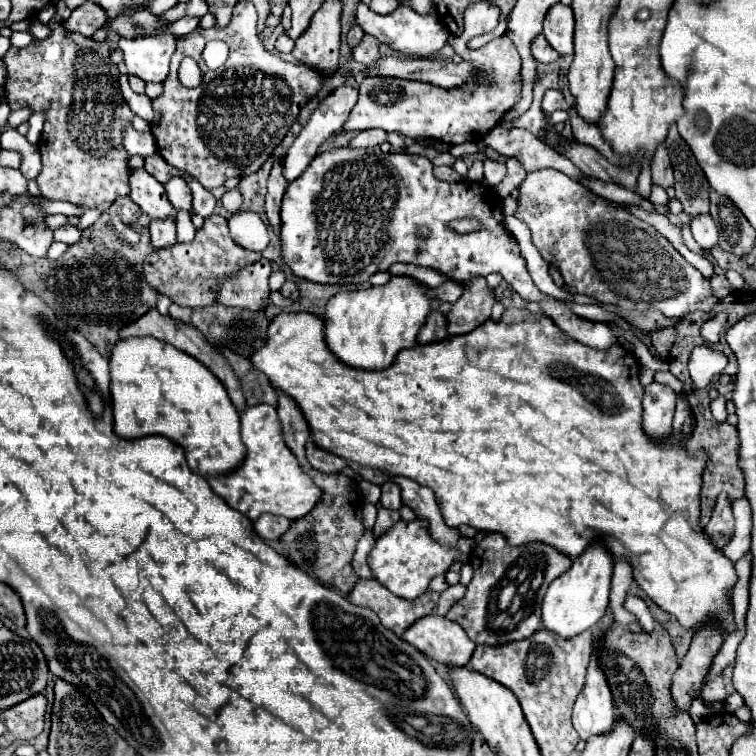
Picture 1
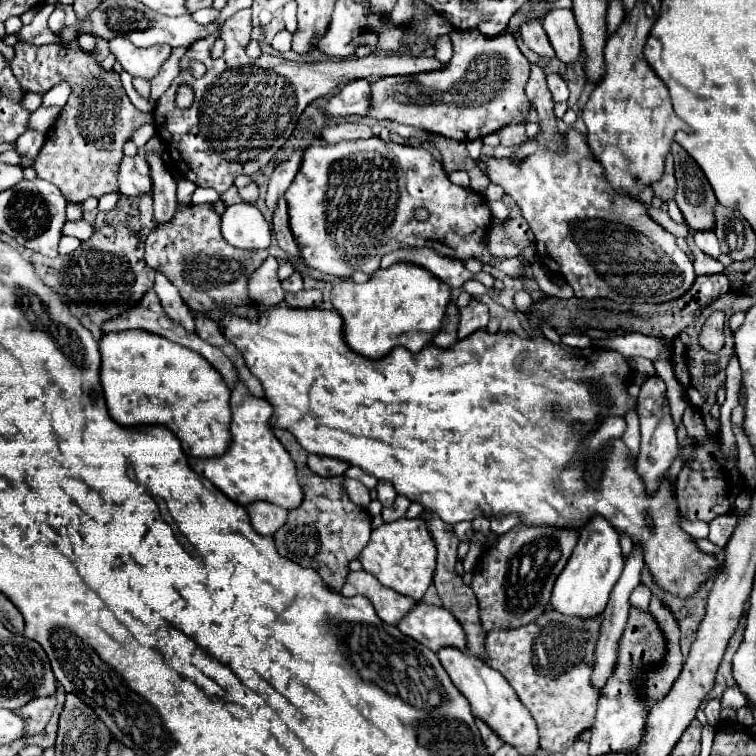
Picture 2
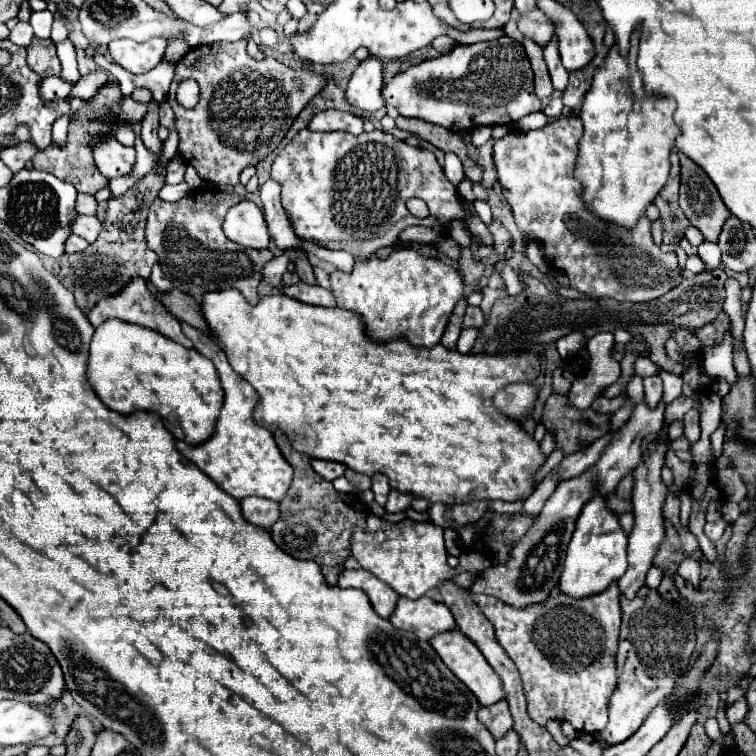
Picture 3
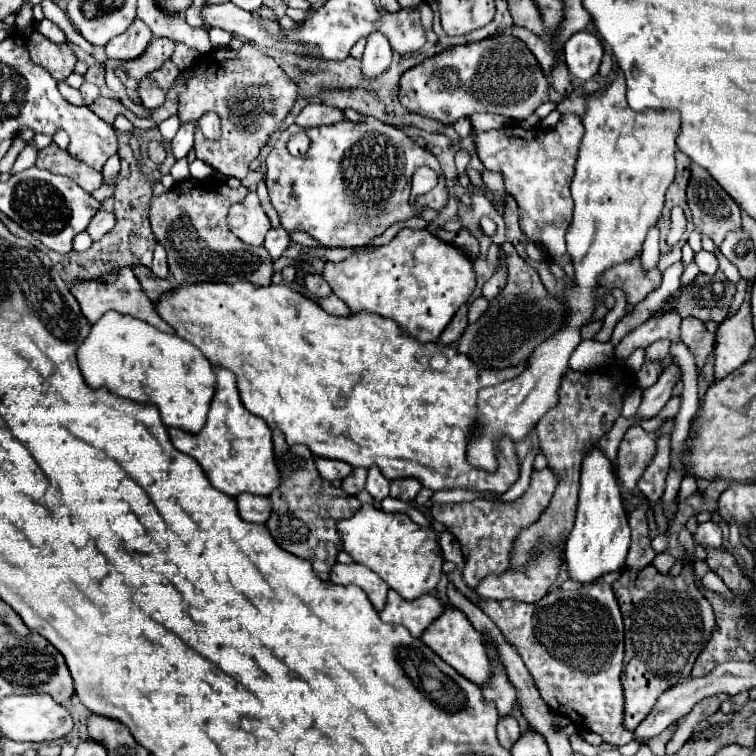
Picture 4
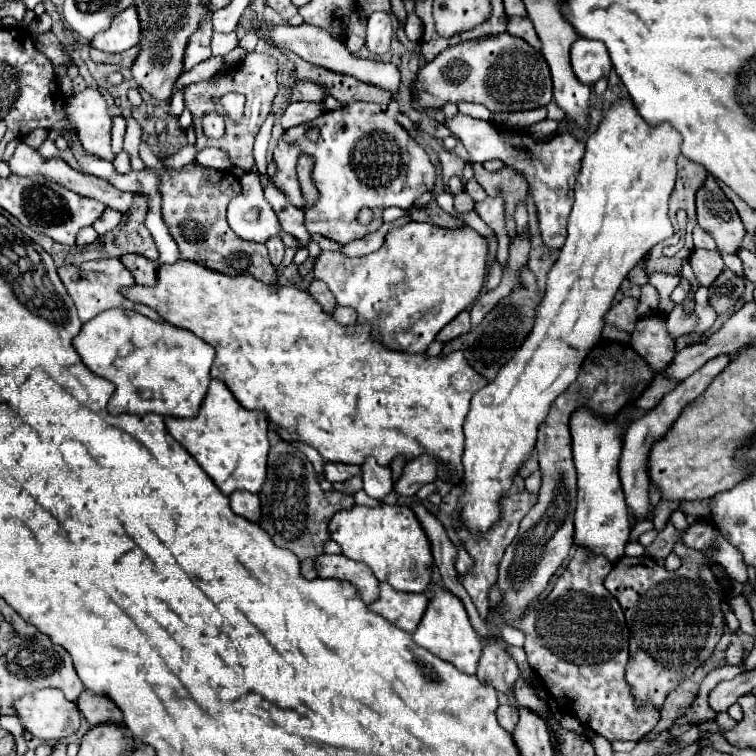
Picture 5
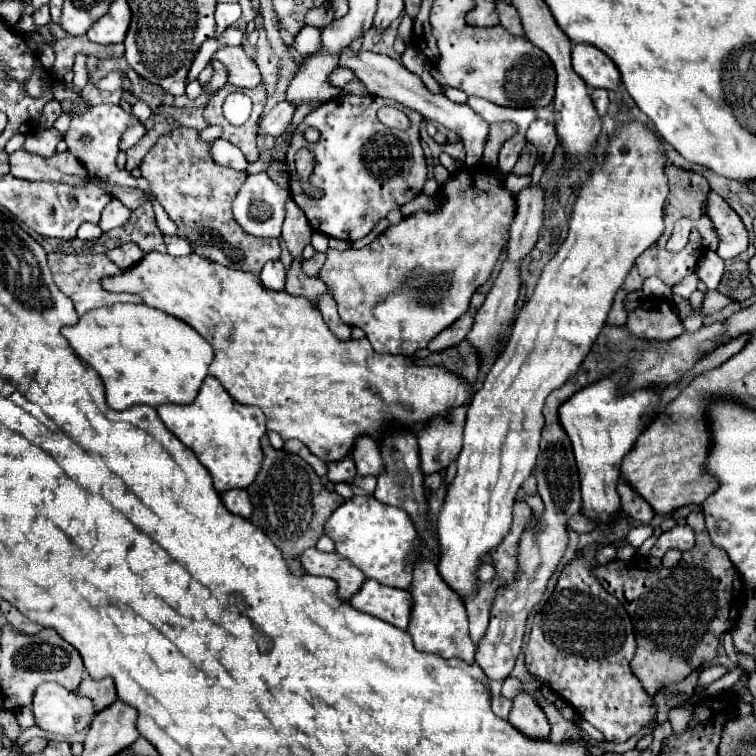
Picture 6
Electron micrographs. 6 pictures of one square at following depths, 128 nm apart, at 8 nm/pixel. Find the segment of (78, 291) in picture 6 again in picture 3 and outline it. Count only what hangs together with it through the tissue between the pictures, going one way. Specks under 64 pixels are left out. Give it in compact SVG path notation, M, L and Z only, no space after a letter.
M132 280L132 284L126 284L116 296L106 296L104 300L100 300L96 304L96 308L92 308L92 312L88 312L88 320L92 326L100 326L106 318L120 318L120 320L126 320L132 324L140 324L144 328L150 328L150 330L164 334L166 338L170 338L186 348L192 348L192 342L184 336L184 332L180 328L180 322L148 292L146 280Z

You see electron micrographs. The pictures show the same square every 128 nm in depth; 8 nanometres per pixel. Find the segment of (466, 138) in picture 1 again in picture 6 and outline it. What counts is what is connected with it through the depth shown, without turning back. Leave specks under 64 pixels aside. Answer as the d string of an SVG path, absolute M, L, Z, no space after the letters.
M466 24L464 28L456 28L456 32L444 32L434 38L440 48L440 60L432 66L432 76L438 84L462 88L468 96L480 96L498 106L512 108L542 108L554 98L554 66L550 58L524 36L512 35L500 24L492 28Z

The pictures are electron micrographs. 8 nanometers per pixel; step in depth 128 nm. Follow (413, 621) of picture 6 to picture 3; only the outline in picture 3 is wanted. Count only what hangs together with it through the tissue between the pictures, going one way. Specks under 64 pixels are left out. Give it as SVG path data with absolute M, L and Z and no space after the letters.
M448 630L448 632L440 632L436 634L430 644L432 648L438 652L438 656L442 658L442 662L476 694L478 702L480 704L494 704L498 700L504 698L504 690L502 690L502 684L500 684L500 678L498 674L490 668L490 664L484 660L484 654L470 644L470 640L466 640L468 636L464 636L460 630Z

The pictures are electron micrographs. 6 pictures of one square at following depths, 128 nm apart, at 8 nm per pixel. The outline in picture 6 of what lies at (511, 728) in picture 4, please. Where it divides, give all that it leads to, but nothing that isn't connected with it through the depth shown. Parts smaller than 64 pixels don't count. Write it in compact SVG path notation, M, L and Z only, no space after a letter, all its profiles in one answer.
M498 696L498 698L492 698L492 712L500 718L508 718L508 712L510 712L510 706L512 702L504 696Z

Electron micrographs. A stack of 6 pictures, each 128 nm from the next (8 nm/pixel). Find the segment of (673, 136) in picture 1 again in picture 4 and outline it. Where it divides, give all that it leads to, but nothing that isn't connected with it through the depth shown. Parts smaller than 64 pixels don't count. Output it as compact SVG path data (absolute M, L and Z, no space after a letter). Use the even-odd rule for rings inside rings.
M692 164L692 178L690 178L690 184L688 184L688 204L690 204L690 210L692 210L692 218L694 218L694 226L706 234L708 238L714 240L716 246L722 244L724 236L728 232L736 232L736 230L742 230L742 224L740 224L740 208L738 204L724 192L724 188L698 164ZM721 253L716 255L718 258L718 268L724 272L725 276L731 282L737 283L741 279L741 275L736 268L725 256Z

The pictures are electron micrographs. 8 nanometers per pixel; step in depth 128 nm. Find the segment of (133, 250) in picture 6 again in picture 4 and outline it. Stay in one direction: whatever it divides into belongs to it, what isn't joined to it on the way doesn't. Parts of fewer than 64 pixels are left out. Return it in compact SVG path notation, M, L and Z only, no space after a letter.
M134 264L132 270L136 272L136 278L140 280L140 284L142 284L142 288L144 288L144 294L146 294L150 300L158 300L160 294L170 292L170 290L174 288L168 280L154 276L148 266L140 266L140 264L136 266L136 264Z

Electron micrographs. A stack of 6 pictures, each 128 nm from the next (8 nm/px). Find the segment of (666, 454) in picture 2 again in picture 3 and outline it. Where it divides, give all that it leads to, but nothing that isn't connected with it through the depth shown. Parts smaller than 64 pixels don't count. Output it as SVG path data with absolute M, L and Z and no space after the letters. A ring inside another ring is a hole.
M648 376L644 378L644 400L652 406L656 406L662 398L662 378ZM658 442L656 452L650 452L650 458L646 462L640 462L634 470L634 490L632 490L632 512L634 512L634 528L628 538L628 570L618 580L620 592L626 598L634 598L640 586L644 586L644 578L652 566L652 560L666 536L664 532L664 516L662 516L662 504L666 500L666 486L660 478L660 470L664 464L664 444Z

